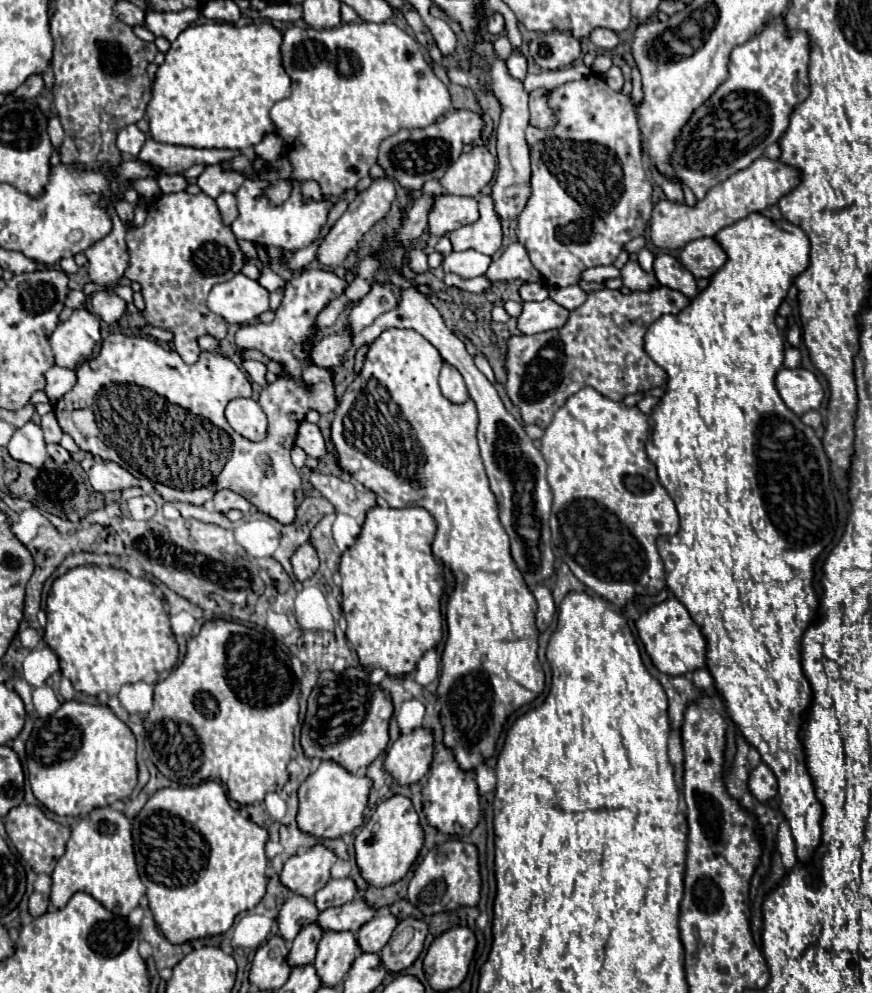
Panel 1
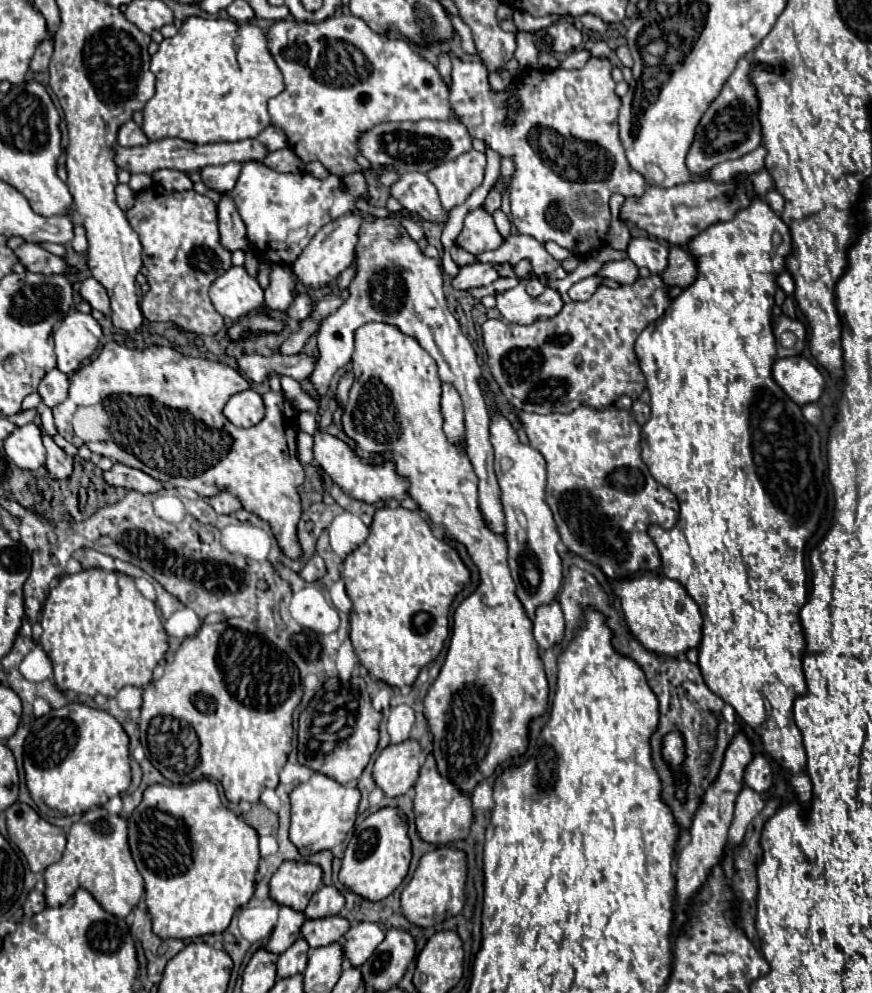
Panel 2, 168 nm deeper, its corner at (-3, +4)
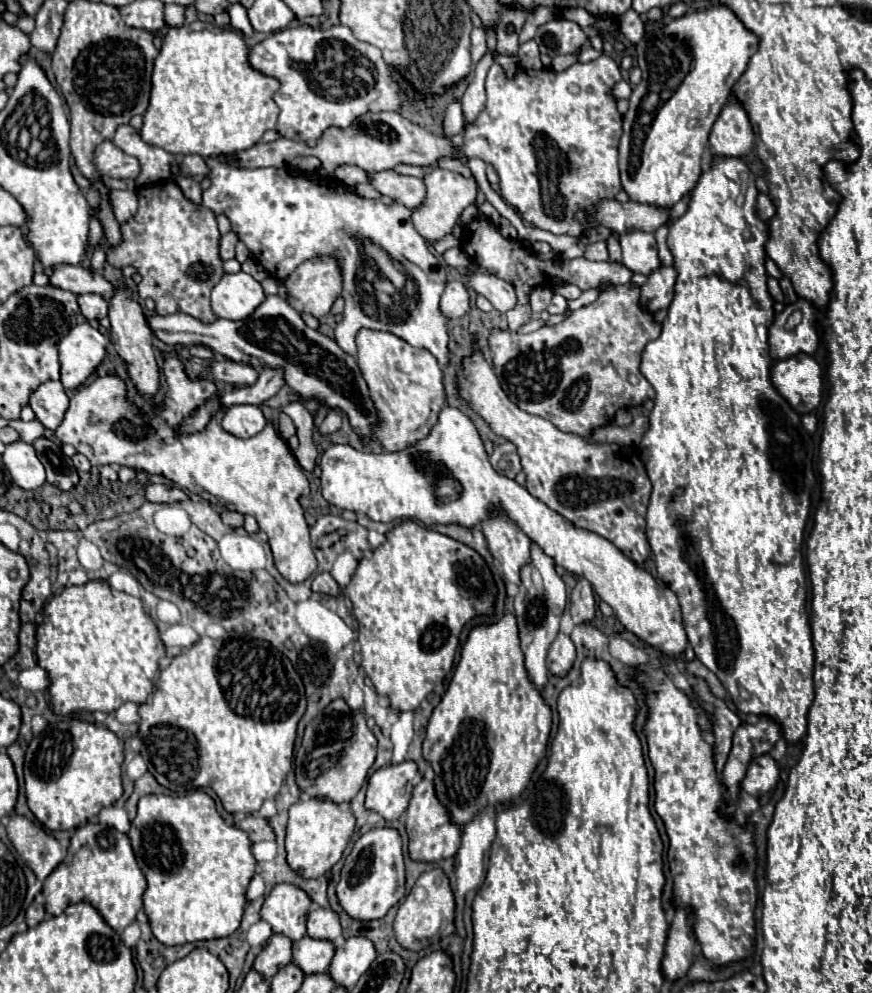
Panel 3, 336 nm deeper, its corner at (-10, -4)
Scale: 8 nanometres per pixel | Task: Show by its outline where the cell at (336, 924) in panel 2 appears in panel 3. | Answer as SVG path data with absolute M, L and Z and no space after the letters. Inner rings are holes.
M304 936L292 944L292 964L296 964L306 976L326 974L330 956L334 956L334 944L326 944L326 940L310 940L310 936Z

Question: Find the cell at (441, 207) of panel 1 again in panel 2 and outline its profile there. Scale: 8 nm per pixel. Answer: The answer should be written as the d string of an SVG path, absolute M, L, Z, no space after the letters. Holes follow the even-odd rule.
M407 172L399 182L391 186L391 196L397 198L403 208L419 214L427 222L447 222L449 212L441 206L437 188L421 172Z

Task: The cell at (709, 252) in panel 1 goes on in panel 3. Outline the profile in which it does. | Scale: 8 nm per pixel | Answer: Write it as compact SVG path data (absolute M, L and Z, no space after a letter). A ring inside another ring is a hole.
M660 266L646 276L648 280L640 286L640 302L648 312L658 312L670 306L674 296L674 266Z

